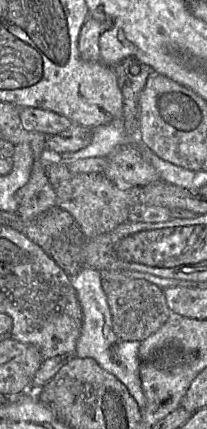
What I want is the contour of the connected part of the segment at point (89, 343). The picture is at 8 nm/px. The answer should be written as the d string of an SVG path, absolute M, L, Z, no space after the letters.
M84 267L78 274L69 277L83 312L81 334L76 344L74 356L94 359L104 370L123 383L139 408L143 408L146 404L146 397L140 378L139 347L141 342L123 341L115 334L107 297L101 284L100 271Z

